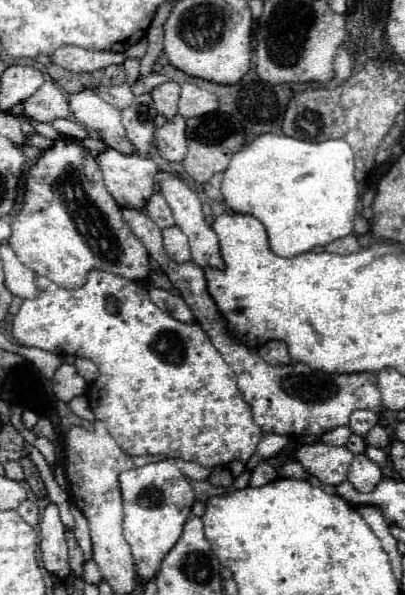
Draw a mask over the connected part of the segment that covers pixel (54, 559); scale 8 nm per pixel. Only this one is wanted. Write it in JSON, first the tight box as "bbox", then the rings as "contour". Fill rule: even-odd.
{"bbox":[40,503,68,579],"contour":[[[48,503],[42,519],[40,519],[40,551],[44,559],[44,567],[50,573],[60,575],[62,579],[68,577],[68,547],[64,541],[64,525],[58,515],[58,507],[54,503]]]}

